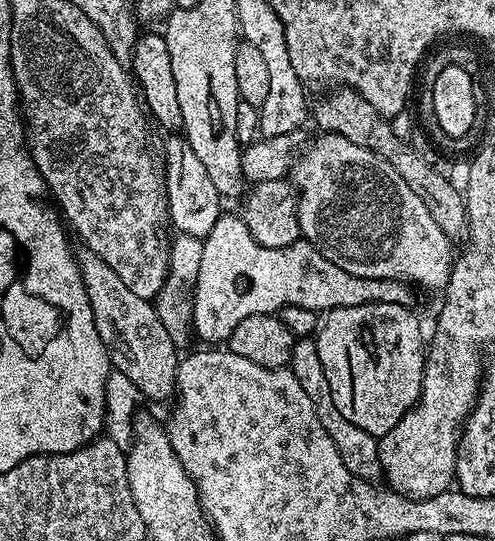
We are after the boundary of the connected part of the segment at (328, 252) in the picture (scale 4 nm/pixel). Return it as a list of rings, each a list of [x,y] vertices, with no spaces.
[[[324,132],[323,137],[319,137],[315,142],[308,144],[306,148],[300,152],[295,158],[295,164],[292,165],[289,174],[290,180],[293,182],[299,194],[299,232],[310,244],[321,251],[321,255],[325,255],[325,259],[329,259],[333,263],[337,263],[337,267],[341,267],[345,271],[349,271],[349,275],[357,275],[365,279],[389,279],[390,281],[402,281],[410,283],[412,286],[420,285],[423,289],[439,289],[442,290],[447,284],[447,280],[451,278],[451,267],[453,264],[453,252],[451,253],[452,238],[445,235],[445,231],[441,229],[433,215],[429,215],[429,207],[425,207],[425,203],[417,195],[417,191],[413,191],[413,187],[409,187],[409,183],[405,183],[405,179],[401,179],[401,175],[397,171],[397,167],[393,167],[393,163],[389,163],[385,159],[381,159],[381,155],[377,155],[373,151],[369,151],[365,147],[359,147],[355,143],[351,143],[349,139],[345,139],[336,133]]]

